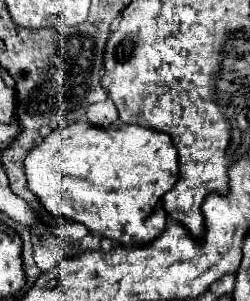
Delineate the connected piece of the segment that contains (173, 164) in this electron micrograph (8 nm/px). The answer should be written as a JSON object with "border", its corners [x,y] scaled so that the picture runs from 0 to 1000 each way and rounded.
{"border":[[[296,405],[224,425],[152,485],[136,485],[96,532],[104,625],[160,664],[160,678],[224,711],[336,744],[360,771],[464,797],[488,817],[568,817],[608,804],[656,764],[664,724],[608,724],[640,691],[648,651],[712,605],[712,512],[672,445],[544,412],[480,425],[400,425],[352,405]]]}

